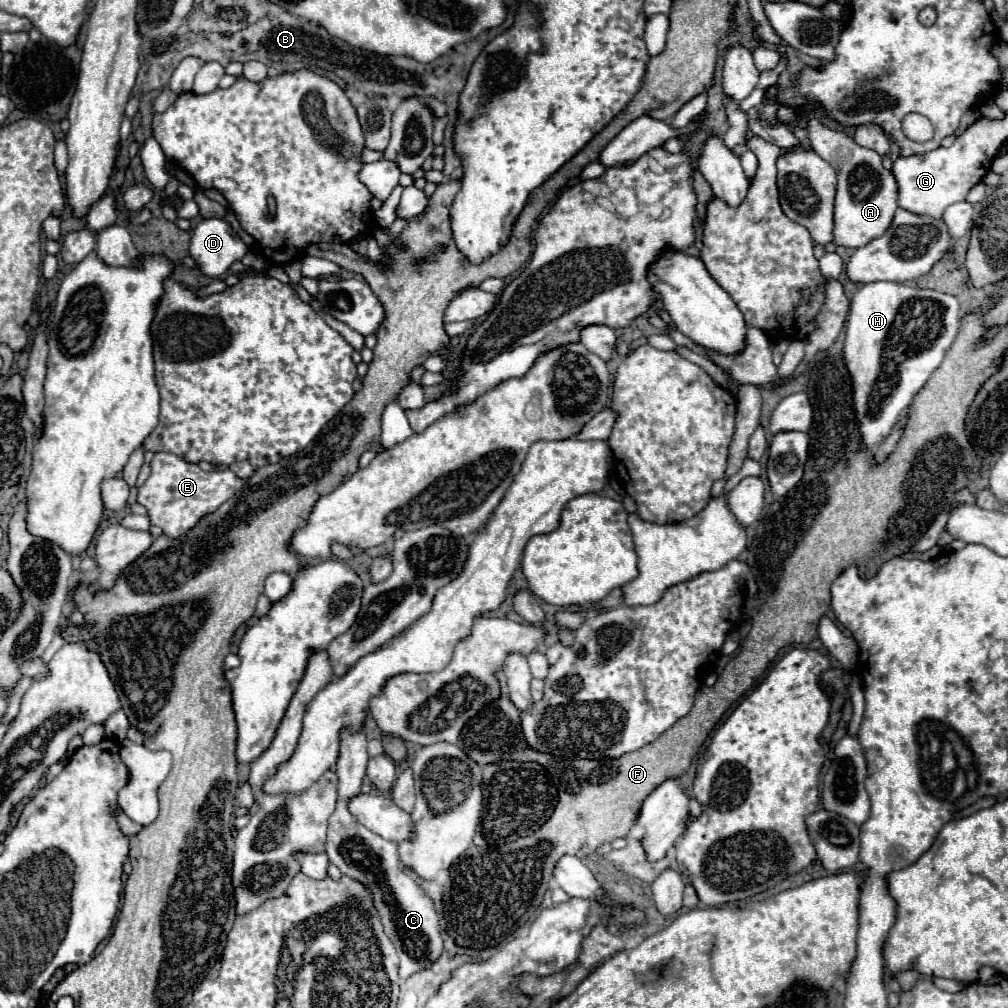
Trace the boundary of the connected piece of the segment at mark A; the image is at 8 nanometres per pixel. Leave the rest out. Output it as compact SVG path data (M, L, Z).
M805 107L799 113L805 117L805 131L811 139L813 151L825 159L837 171L837 195L835 195L835 243L845 247L865 247L869 241L881 237L893 221L897 209L897 181L893 171L883 169L881 155L873 149L865 149L853 141L845 131L825 127L815 113Z

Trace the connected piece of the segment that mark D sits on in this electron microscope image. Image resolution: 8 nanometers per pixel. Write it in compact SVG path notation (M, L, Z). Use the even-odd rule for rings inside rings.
M203 219L191 237L191 257L209 277L223 275L235 261L243 259L247 245L231 231L225 219Z

